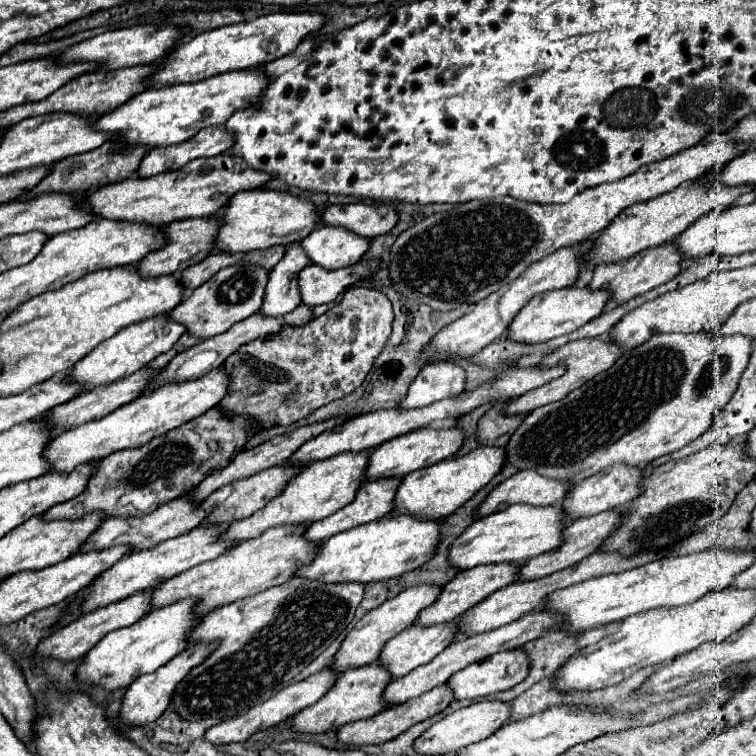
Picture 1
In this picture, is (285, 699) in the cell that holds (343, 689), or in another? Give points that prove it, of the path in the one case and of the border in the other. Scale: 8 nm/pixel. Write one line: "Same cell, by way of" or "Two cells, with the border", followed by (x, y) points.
Two cells, with the border (291, 719), (302, 710), (308, 708), (308, 706), (316, 704), (320, 698), (323, 698), (324, 694), (327, 694), (328, 690), (336, 683), (339, 673)

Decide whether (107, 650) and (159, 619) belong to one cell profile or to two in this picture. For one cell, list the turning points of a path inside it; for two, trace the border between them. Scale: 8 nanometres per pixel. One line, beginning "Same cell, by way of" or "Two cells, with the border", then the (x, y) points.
Same cell, by way of (126, 634), (149, 632)

